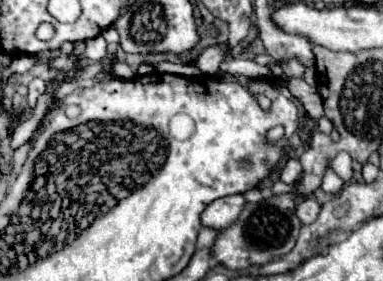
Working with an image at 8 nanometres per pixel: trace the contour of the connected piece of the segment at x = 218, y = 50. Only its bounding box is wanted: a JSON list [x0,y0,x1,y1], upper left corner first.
[193,47,223,75]

